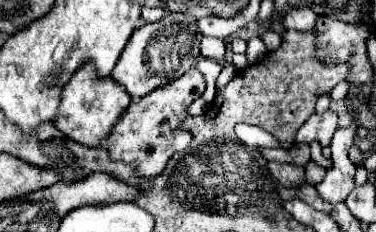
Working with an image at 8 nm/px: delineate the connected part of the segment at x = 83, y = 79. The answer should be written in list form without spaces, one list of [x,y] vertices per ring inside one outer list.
[[[82,67],[64,87],[60,111],[54,123],[68,139],[86,147],[100,147],[102,141],[106,141],[108,135],[112,133],[112,127],[118,123],[120,115],[128,109],[130,101],[132,99],[128,99],[128,93],[124,93],[124,87],[120,87],[118,83],[112,83],[110,77],[100,81],[96,79],[96,73],[92,71],[92,67]]]

